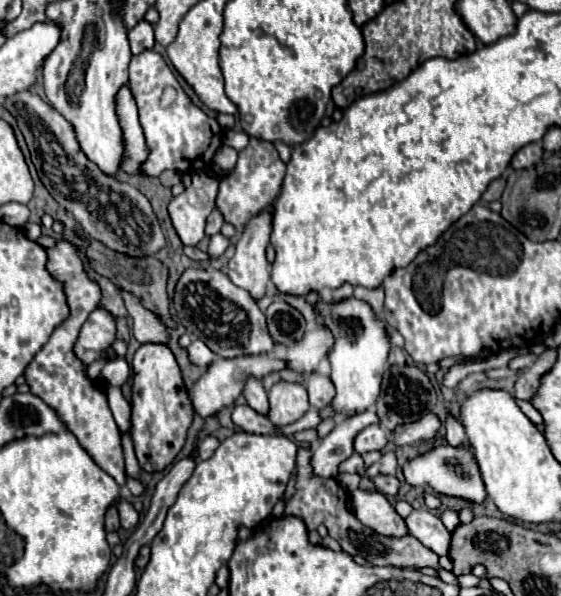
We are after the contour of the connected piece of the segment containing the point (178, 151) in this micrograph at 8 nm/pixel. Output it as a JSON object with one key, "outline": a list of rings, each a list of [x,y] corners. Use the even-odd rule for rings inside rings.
{"outline":[[[147,50],[131,58],[129,86],[137,100],[139,120],[145,130],[147,148],[149,148],[149,158],[141,166],[141,172],[147,176],[159,176],[165,168],[175,168],[183,174],[209,168],[213,154],[223,142],[223,128],[215,118],[209,118],[199,106],[195,106],[189,100],[189,96],[183,92],[183,88],[179,86],[177,78],[173,76],[165,60],[155,50]],[[167,86],[177,90],[177,100],[171,106],[161,108],[161,96]]]}

